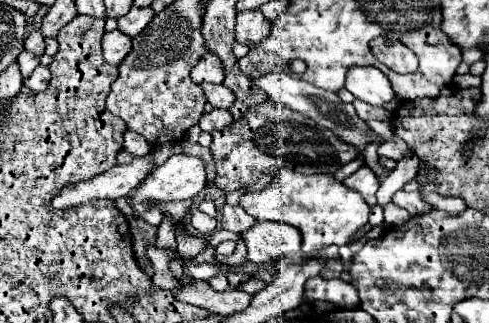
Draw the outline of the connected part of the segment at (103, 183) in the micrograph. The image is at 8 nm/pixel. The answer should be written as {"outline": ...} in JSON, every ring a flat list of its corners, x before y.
{"outline":[[133,158,127,166,113,166,111,170,93,176,91,180,63,186,55,196,57,210,69,210,73,206,83,206,93,200,119,200,137,188,139,182,151,172,151,158]]}

